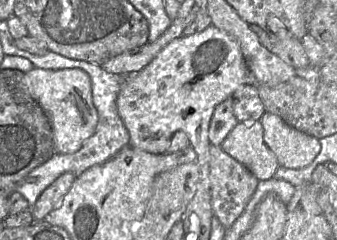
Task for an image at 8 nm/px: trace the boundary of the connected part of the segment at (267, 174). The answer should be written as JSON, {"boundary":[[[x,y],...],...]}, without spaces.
{"boundary":[[[261,121],[239,122],[221,144],[221,148],[244,165],[259,181],[273,178],[280,166],[275,154],[264,142]]]}

